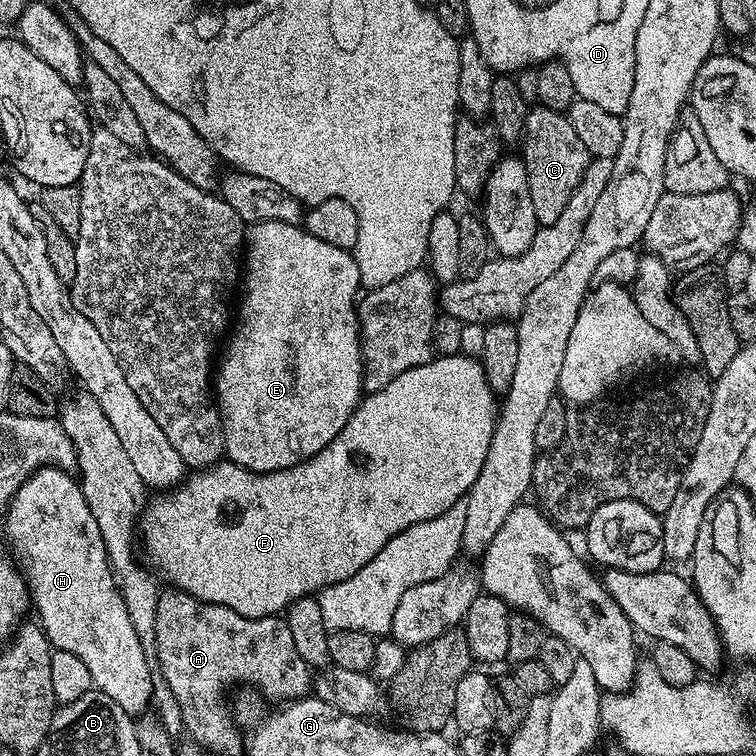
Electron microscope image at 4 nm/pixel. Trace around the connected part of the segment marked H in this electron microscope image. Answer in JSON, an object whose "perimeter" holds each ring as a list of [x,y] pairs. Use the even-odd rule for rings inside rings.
{"perimeter":[[[40,468],[14,494],[6,515],[4,528],[16,551],[15,559],[27,579],[30,604],[40,615],[38,624],[48,637],[49,645],[62,652],[78,654],[86,670],[90,670],[95,691],[106,694],[106,698],[114,698],[129,716],[136,718],[147,713],[144,711],[154,700],[154,668],[138,642],[138,634],[134,634],[130,614],[126,614],[126,602],[108,562],[102,530],[98,530],[98,522],[94,522],[94,514],[90,514],[90,506],[77,479],[63,468]]]}

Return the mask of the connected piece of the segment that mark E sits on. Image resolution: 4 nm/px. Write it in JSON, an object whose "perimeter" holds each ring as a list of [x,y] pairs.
{"perimeter":[[[258,222],[246,228],[246,255],[242,260],[242,284],[244,280],[244,301],[240,304],[240,321],[236,324],[237,336],[228,344],[218,360],[214,372],[214,399],[220,409],[220,421],[224,427],[224,456],[229,461],[252,472],[273,472],[294,466],[308,460],[318,450],[326,447],[346,426],[346,422],[360,405],[364,392],[364,354],[360,339],[360,318],[358,315],[358,293],[361,291],[360,271],[355,255],[347,248],[330,246],[322,238],[314,238],[300,224],[286,222]]]}

